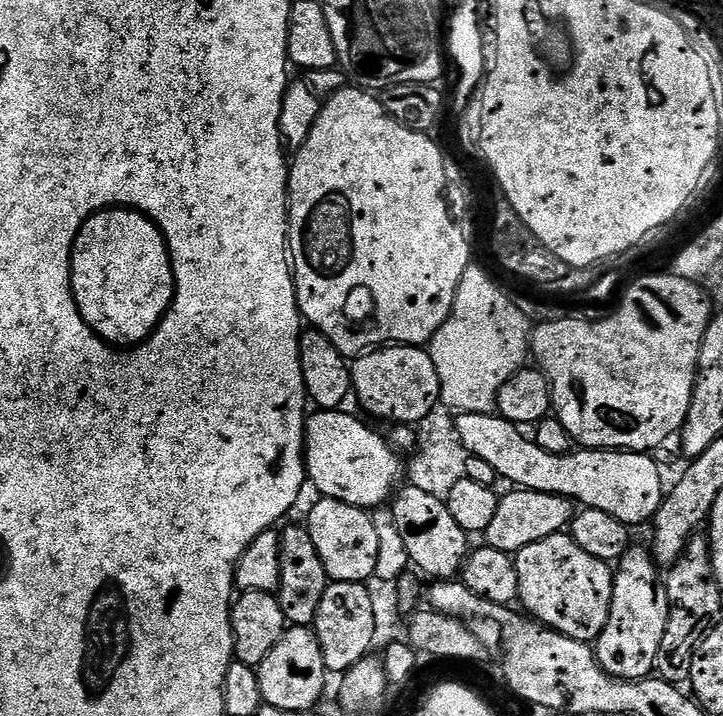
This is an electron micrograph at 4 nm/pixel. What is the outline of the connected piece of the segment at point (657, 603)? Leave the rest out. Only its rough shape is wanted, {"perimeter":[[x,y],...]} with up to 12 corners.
{"perimeter":[[647,547],[618,561],[596,660],[653,675],[668,585]]}

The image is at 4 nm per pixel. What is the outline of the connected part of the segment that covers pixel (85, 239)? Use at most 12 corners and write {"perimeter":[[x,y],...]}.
{"perimeter":[[104,209],[72,248],[83,320],[145,342],[172,304],[161,230]]}

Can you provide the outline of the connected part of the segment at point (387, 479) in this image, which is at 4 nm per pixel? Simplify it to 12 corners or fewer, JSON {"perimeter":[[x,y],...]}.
{"perimeter":[[316,410],[304,462],[321,497],[387,505],[401,457],[348,410]]}

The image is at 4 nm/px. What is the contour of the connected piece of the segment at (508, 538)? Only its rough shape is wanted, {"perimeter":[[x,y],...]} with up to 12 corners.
{"perimeter":[[529,488],[500,496],[482,534],[515,554],[571,525],[574,504]]}

